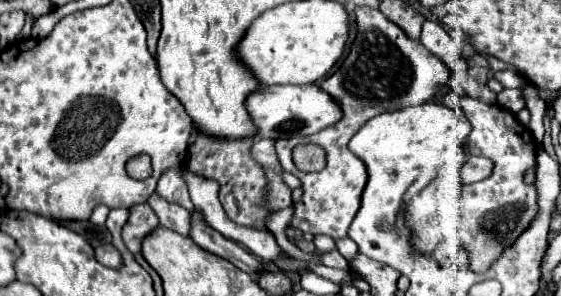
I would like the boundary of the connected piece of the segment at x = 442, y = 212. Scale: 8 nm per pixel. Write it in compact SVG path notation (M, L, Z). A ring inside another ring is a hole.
M449 91L447 95L443 95L439 99L433 99L433 103L445 105L449 109L461 109L465 113L465 117L469 119L471 129L459 131L465 137L463 146L459 141L461 135L458 135L459 133L453 135L449 147L443 151L443 161L439 165L437 176L420 195L412 198L413 213L425 213L429 210L429 215L411 215L411 217L413 217L413 223L429 225L431 227L429 231L439 231L441 239L437 241L435 249L431 251L431 253L437 251L439 261L449 259L455 263L467 263L469 269L473 269L477 273L485 273L503 255L503 251L507 247L511 247L519 239L519 235L531 227L531 223L537 219L537 215L541 211L537 185L525 183L527 169L537 165L537 147L531 137L531 131L517 119L517 115L497 103L481 103L467 95L459 97L453 91ZM466 138L467 143L465 143ZM460 149L466 155L463 163L469 157L487 157L493 161L493 171L487 179L473 183L473 185L465 185L463 191L461 183L459 197L443 199L441 197L441 191L443 191L441 187L445 185L443 180L457 179L459 181L461 166L457 166L457 151ZM437 197L441 197L441 199L437 199ZM429 199L431 199L431 206L429 206Z

